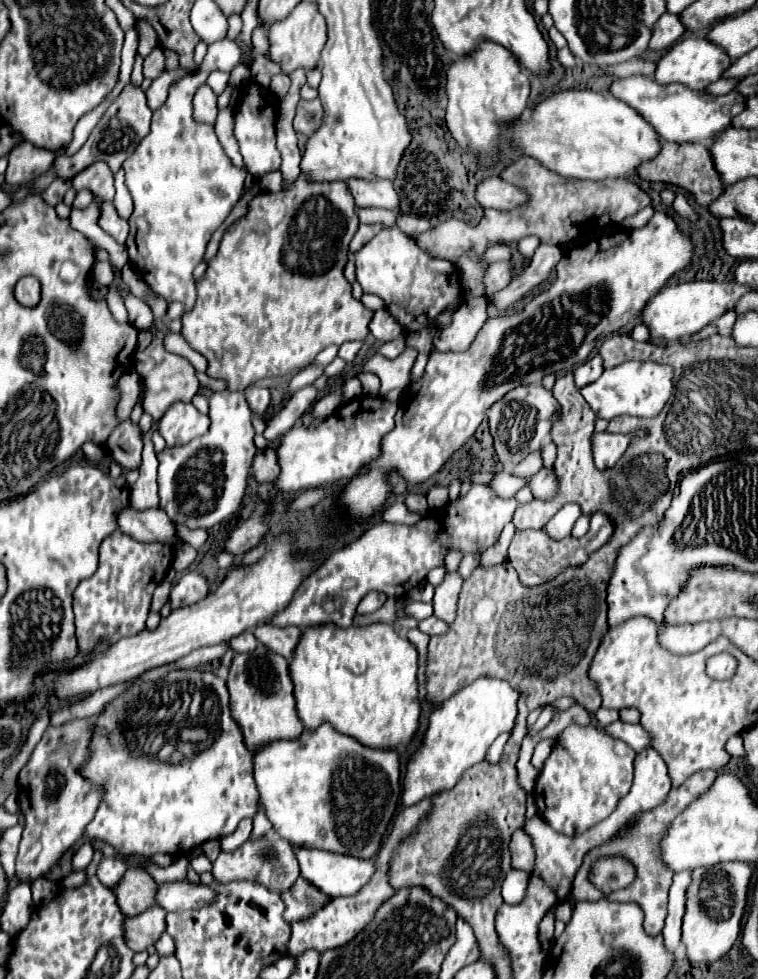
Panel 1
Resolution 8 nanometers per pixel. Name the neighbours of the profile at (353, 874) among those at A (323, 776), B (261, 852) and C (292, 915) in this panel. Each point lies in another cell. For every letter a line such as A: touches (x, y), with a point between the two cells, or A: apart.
A: touches (333, 851)
B: touches (296, 859)
C: touches (315, 887)

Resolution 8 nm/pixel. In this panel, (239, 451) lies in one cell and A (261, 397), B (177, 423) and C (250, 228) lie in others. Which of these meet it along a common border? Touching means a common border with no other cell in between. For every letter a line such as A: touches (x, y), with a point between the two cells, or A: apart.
A: touches (247, 403)
B: touches (195, 437)
C: touches (234, 390)

